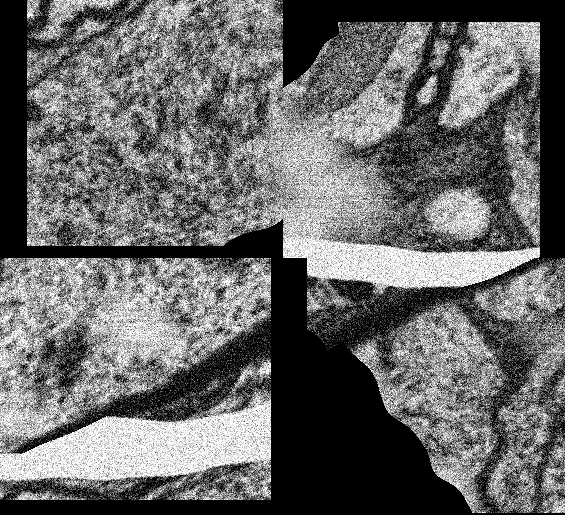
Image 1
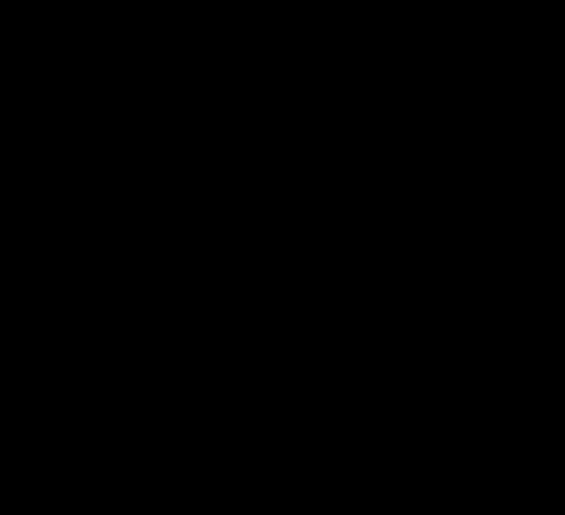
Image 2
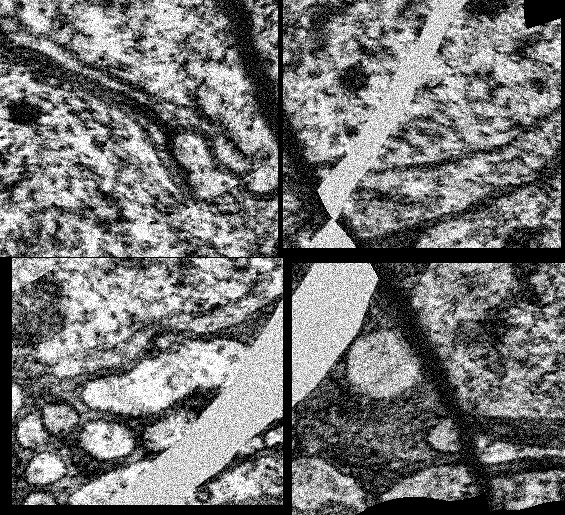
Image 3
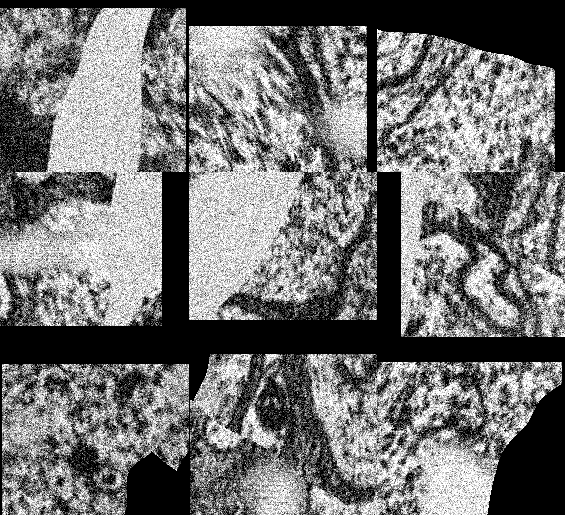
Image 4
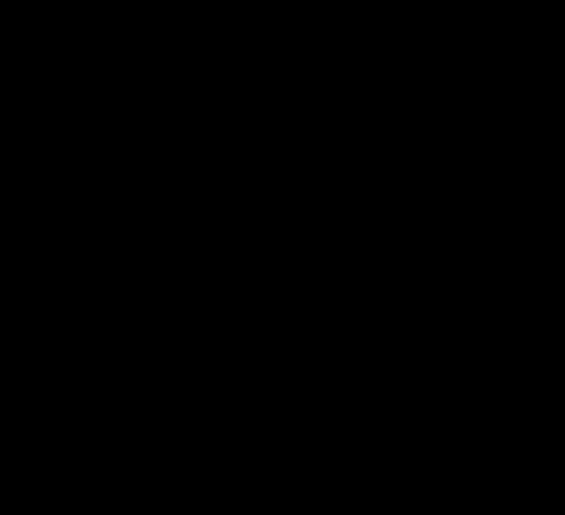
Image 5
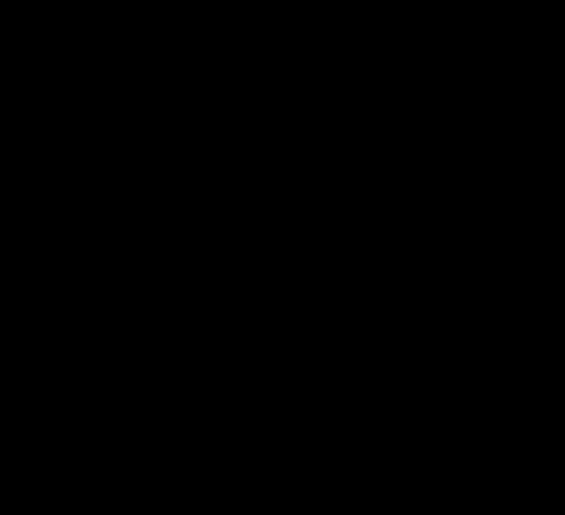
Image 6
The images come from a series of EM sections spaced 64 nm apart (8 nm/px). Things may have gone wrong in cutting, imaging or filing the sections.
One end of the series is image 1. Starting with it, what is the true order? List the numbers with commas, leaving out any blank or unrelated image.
1, 4, 3

